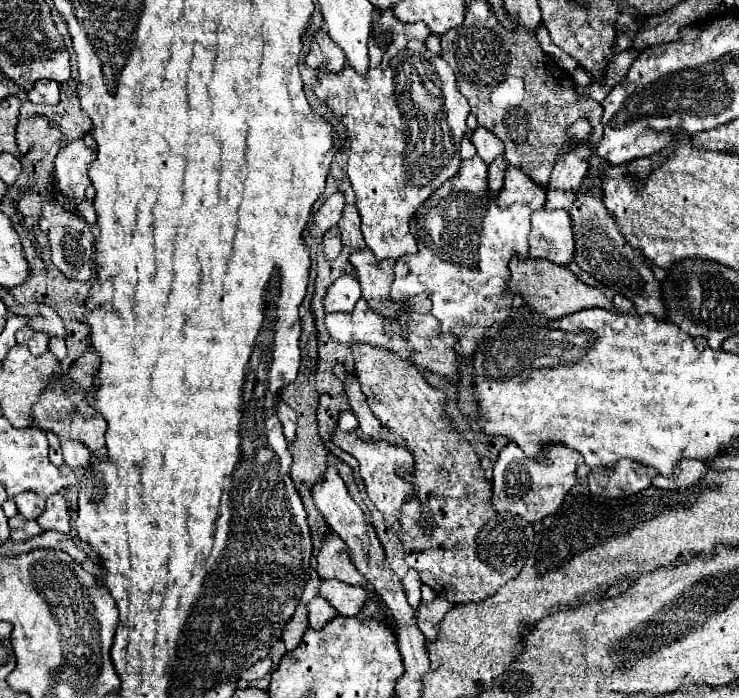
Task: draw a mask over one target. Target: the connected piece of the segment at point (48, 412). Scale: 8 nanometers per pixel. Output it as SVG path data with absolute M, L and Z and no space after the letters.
M90 346L78 360L70 364L60 376L54 376L46 388L46 392L40 394L40 400L32 408L34 426L42 428L46 432L54 432L60 440L78 440L90 448L90 452L98 458L106 456L104 446L104 432L106 432L106 420L102 414L94 408L92 396L96 394L96 382L94 376L100 366L100 354Z

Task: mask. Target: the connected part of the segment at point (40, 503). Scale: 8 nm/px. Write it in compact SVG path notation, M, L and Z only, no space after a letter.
M24 492L14 502L18 506L18 512L22 516L26 516L28 520L36 520L36 516L40 516L42 514L42 508L44 508L44 500L40 496L34 496L32 492Z

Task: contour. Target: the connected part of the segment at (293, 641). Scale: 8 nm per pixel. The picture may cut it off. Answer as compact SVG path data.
M298 604L294 616L286 622L284 632L282 632L282 640L284 640L286 648L294 650L300 644L302 634L306 630L308 630L308 608L306 608L306 604Z

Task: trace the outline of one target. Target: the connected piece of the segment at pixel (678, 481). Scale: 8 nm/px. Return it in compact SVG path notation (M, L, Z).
M680 460L678 468L674 468L674 476L656 476L652 480L652 486L662 490L684 490L688 486L698 484L706 472L708 466L702 460Z

